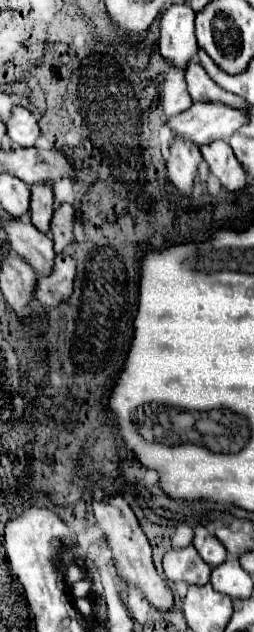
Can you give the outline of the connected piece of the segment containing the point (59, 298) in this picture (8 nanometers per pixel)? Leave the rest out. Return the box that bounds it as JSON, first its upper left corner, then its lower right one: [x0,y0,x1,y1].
[36,254,76,306]

